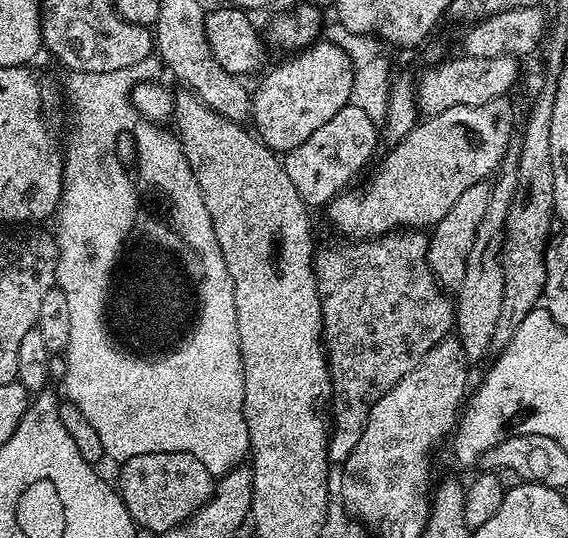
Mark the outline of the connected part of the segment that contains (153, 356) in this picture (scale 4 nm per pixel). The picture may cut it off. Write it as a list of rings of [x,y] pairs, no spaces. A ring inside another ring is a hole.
[[[144,60],[139,64],[134,64],[130,68],[120,68],[119,71],[114,72],[84,72],[84,73],[75,73],[73,72],[70,75],[70,79],[66,85],[68,91],[68,97],[73,104],[74,111],[74,129],[68,137],[68,141],[63,150],[63,181],[62,181],[62,195],[61,199],[58,202],[58,208],[55,210],[54,223],[56,223],[57,228],[54,229],[55,241],[57,243],[58,249],[58,276],[56,278],[56,285],[63,289],[65,295],[68,297],[69,304],[69,322],[71,323],[71,335],[68,339],[68,343],[64,350],[64,360],[66,362],[66,376],[64,378],[64,384],[66,384],[66,393],[65,396],[72,403],[76,403],[76,407],[80,407],[80,411],[84,411],[84,416],[90,420],[92,423],[93,429],[96,431],[96,435],[100,435],[100,443],[102,444],[103,454],[107,458],[111,457],[115,463],[121,463],[132,459],[136,455],[148,455],[149,453],[187,453],[192,455],[196,459],[200,459],[204,463],[204,467],[208,467],[208,471],[214,478],[220,478],[225,475],[228,471],[239,468],[247,460],[248,454],[250,452],[250,440],[248,439],[248,427],[246,426],[246,420],[244,419],[244,375],[242,374],[242,356],[240,355],[240,347],[238,346],[238,332],[236,331],[236,303],[234,302],[234,288],[232,287],[232,279],[228,275],[228,267],[224,263],[224,255],[220,251],[220,247],[216,243],[216,231],[212,227],[212,219],[208,215],[208,207],[204,207],[204,195],[200,195],[200,187],[194,181],[194,176],[192,171],[188,167],[188,159],[184,155],[182,150],[181,143],[178,142],[177,136],[173,132],[167,131],[165,133],[165,128],[162,128],[159,124],[156,124],[153,121],[147,120],[134,106],[133,102],[133,89],[135,86],[143,83],[151,76],[151,60]],[[118,129],[134,129],[134,139],[135,141],[140,141],[139,136],[144,136],[144,145],[148,147],[148,177],[152,181],[160,181],[162,187],[166,187],[166,191],[172,195],[174,199],[174,217],[172,219],[173,223],[176,224],[175,233],[166,234],[166,237],[162,237],[162,241],[166,241],[166,245],[162,245],[162,249],[122,249],[122,246],[127,243],[128,235],[126,232],[130,228],[137,226],[139,230],[146,226],[146,221],[138,220],[136,213],[134,212],[134,201],[136,200],[132,191],[134,191],[134,183],[130,183],[126,176],[123,176],[122,170],[118,169],[118,165],[114,165],[114,153],[110,153],[110,149],[114,149],[114,145],[110,145],[110,141],[114,141],[114,133],[118,133]]]

